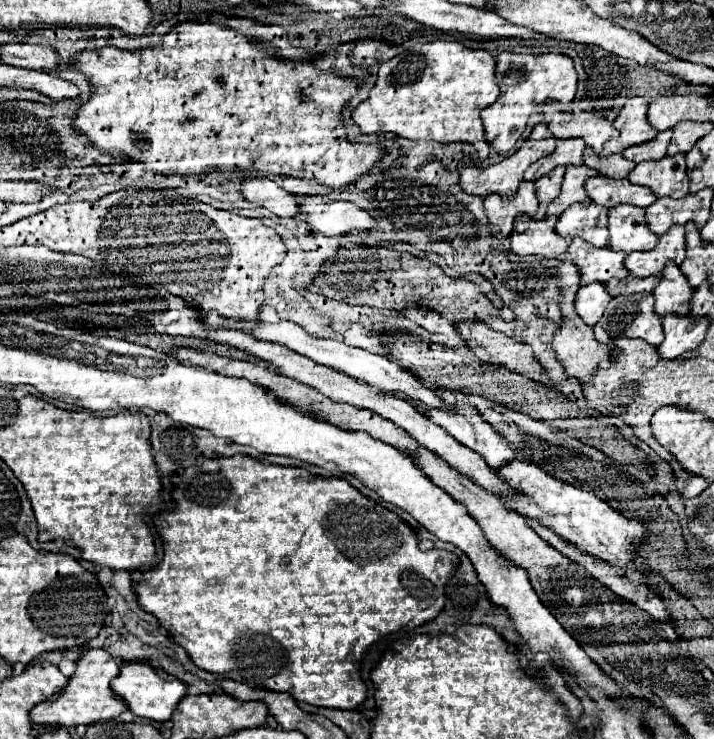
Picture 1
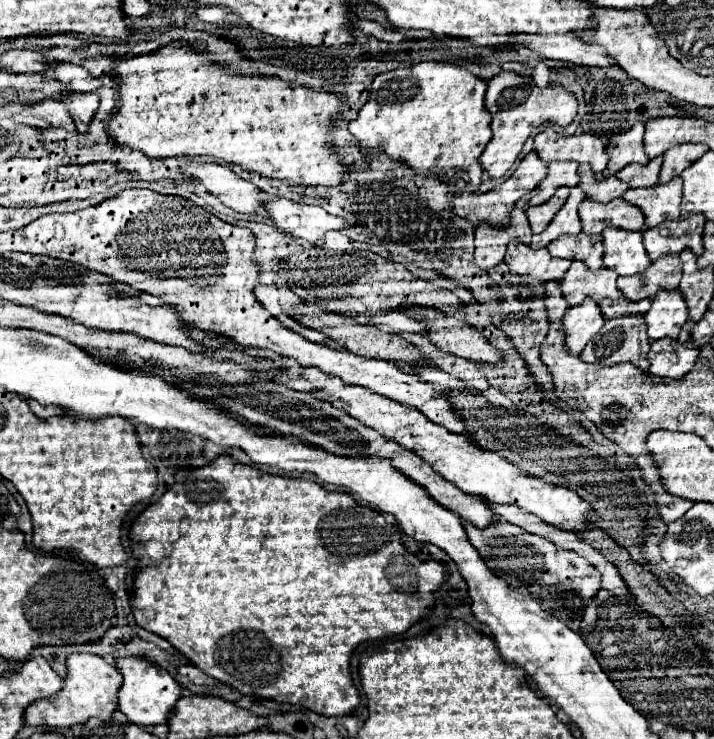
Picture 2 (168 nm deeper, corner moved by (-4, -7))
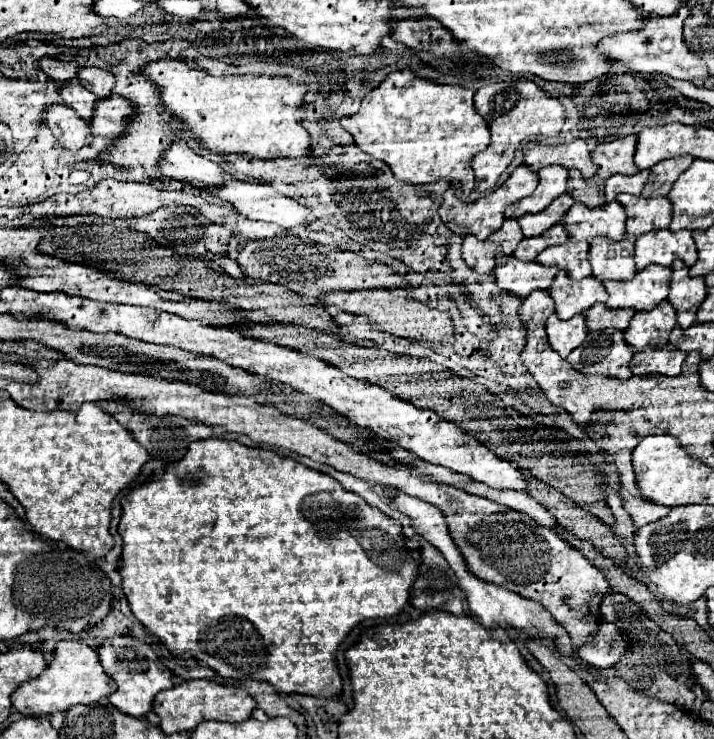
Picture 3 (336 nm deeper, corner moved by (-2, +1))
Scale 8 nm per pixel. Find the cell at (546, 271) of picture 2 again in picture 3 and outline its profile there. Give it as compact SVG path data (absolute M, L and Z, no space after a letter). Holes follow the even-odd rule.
M498 252L494 276L496 276L496 284L502 290L508 290L516 296L528 296L536 288L548 290L558 270L560 268L542 266L538 262L524 262L518 260L516 256L506 256Z

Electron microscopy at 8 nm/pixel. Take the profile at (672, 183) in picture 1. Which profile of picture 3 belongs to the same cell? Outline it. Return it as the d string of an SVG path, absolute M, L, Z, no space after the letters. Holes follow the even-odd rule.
M618 194L616 200L626 210L626 234L628 236L640 236L644 232L670 226L672 208L670 208L668 196L644 198L644 196Z

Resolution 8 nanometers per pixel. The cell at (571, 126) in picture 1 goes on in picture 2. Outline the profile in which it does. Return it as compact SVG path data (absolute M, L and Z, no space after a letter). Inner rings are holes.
M544 128L534 138L534 152L544 162L554 160L574 160L578 164L590 164L592 172L604 172L608 154L604 142L594 134L578 134L578 136L556 136L552 128Z

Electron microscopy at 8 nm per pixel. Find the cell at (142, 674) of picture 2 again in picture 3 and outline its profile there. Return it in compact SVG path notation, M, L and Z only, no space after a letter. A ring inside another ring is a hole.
M116 636L116 638L106 640L100 646L98 654L100 654L100 662L102 662L106 674L112 676L114 682L118 684L118 690L108 698L110 704L128 716L142 718L152 710L154 696L162 690L172 688L172 672L154 656L154 652L150 648L138 646L138 644L142 644L142 642L138 642L132 636Z

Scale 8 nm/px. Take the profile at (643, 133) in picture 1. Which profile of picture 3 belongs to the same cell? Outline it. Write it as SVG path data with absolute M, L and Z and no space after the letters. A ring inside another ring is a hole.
M628 134L628 136L618 136L612 142L600 142L592 152L592 160L594 164L598 164L598 172L594 178L590 178L590 182L592 184L602 182L612 174L638 172L638 166L634 164L636 140L638 140L636 134Z

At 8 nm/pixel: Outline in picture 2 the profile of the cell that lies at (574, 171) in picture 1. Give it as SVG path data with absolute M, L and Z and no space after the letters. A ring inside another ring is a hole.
M580 186L570 190L570 196L564 204L564 208L554 216L552 224L548 224L548 228L540 234L540 236L532 236L530 248L538 250L538 248L546 248L550 242L558 240L562 234L578 234L580 228L580 218L578 218L578 206L584 200L584 192L580 192Z

